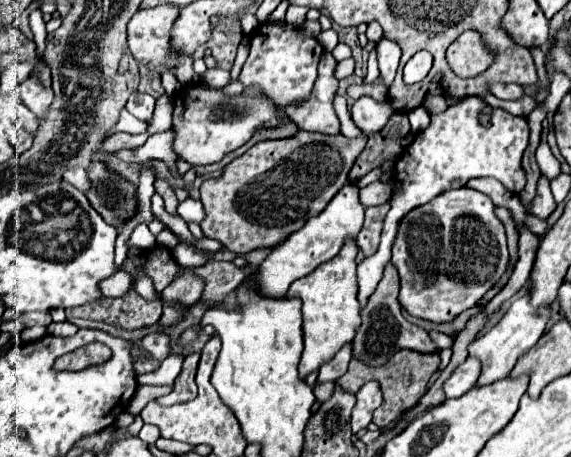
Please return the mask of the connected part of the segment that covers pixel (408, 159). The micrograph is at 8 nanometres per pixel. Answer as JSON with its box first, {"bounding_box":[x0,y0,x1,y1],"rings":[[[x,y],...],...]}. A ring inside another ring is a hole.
{"bounding_box":[358,96,530,306],"rings":[[[478,96],[462,98],[460,102],[452,104],[446,112],[432,114],[432,124],[424,132],[420,132],[408,148],[404,148],[402,156],[394,164],[394,180],[400,180],[402,188],[398,194],[392,196],[390,212],[386,214],[384,220],[378,252],[374,256],[364,258],[358,264],[360,306],[366,304],[368,296],[374,292],[374,288],[382,278],[386,262],[390,262],[390,246],[394,242],[400,218],[412,208],[430,202],[432,198],[436,198],[446,190],[466,186],[470,178],[478,178],[478,176],[496,178],[504,184],[504,188],[508,188],[514,194],[522,192],[526,186],[526,176],[520,160],[524,150],[528,148],[528,138],[530,138],[530,128],[526,118],[512,116],[502,108],[492,108],[486,104],[484,98]],[[486,108],[490,110],[490,126],[482,126],[478,122],[482,110]]]}

